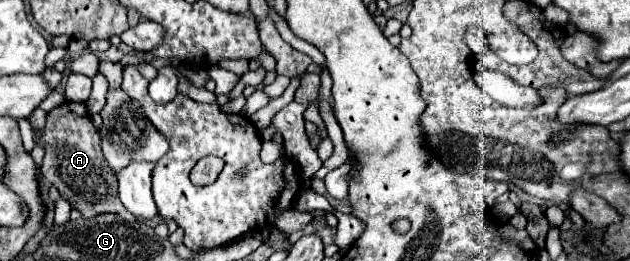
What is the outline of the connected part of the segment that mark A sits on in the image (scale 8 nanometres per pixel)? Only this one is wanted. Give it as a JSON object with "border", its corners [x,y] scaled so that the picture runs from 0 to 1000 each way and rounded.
{"border":[[[103,391],[94,414],[81,421],[71,452],[71,490],[56,529],[56,544],[71,575],[65,667],[94,728],[97,759],[103,759],[119,805],[125,805],[135,835],[151,835],[167,812],[189,820],[202,851],[214,851],[214,828],[189,774],[186,736],[186,674],[170,636],[160,590],[160,529],[157,498],[148,483],[135,398]]]}

